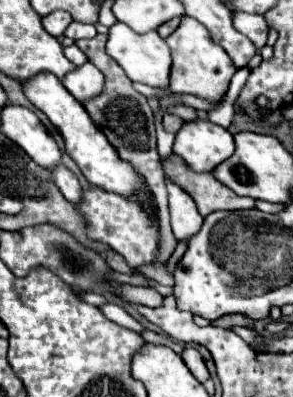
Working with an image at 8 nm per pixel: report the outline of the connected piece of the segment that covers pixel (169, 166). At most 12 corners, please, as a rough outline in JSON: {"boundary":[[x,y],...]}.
{"boundary":[[178,155],[162,161],[172,183],[212,211],[252,209],[256,201],[238,197],[212,173],[190,173]]}

